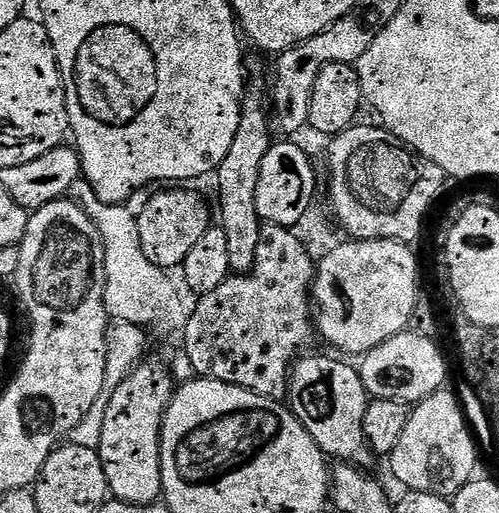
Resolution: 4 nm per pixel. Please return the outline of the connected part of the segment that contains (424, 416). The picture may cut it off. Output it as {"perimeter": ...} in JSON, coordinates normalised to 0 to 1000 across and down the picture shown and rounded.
{"perimeter":[[[882,762],[854,774],[824,797],[824,815],[804,848],[804,864],[780,885],[784,922],[816,957],[834,961],[886,961],[910,965],[924,949],[932,949],[954,928],[952,922],[952,860],[944,854],[944,836],[928,815],[928,797],[920,782],[898,762]]]}

